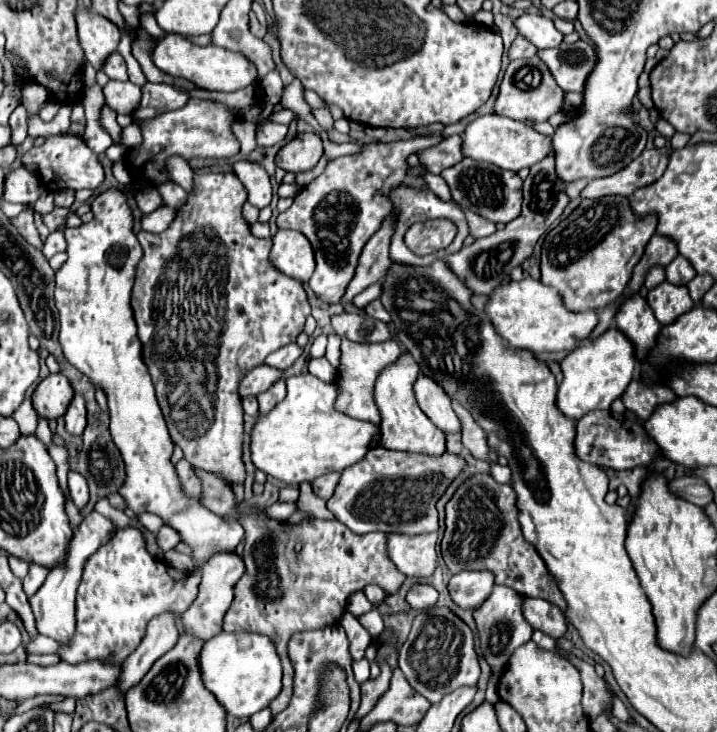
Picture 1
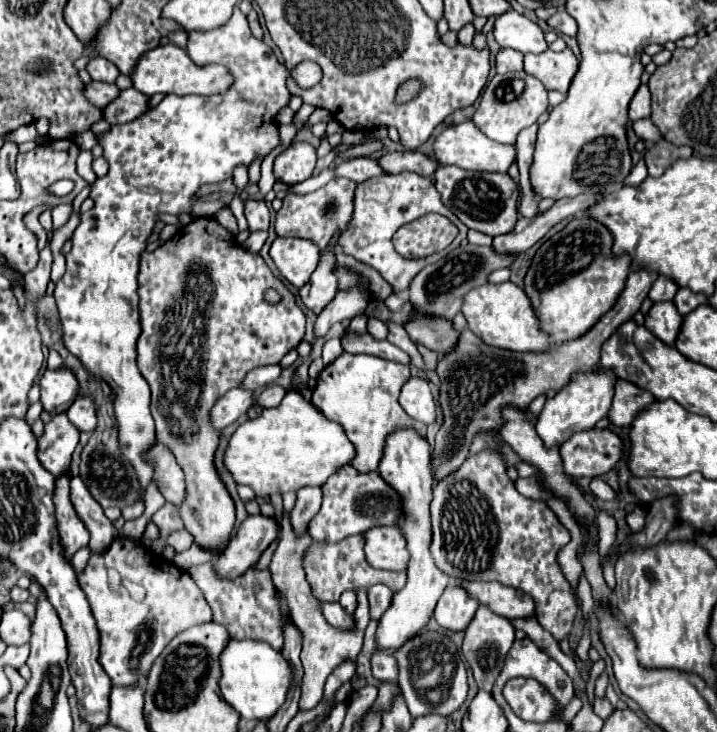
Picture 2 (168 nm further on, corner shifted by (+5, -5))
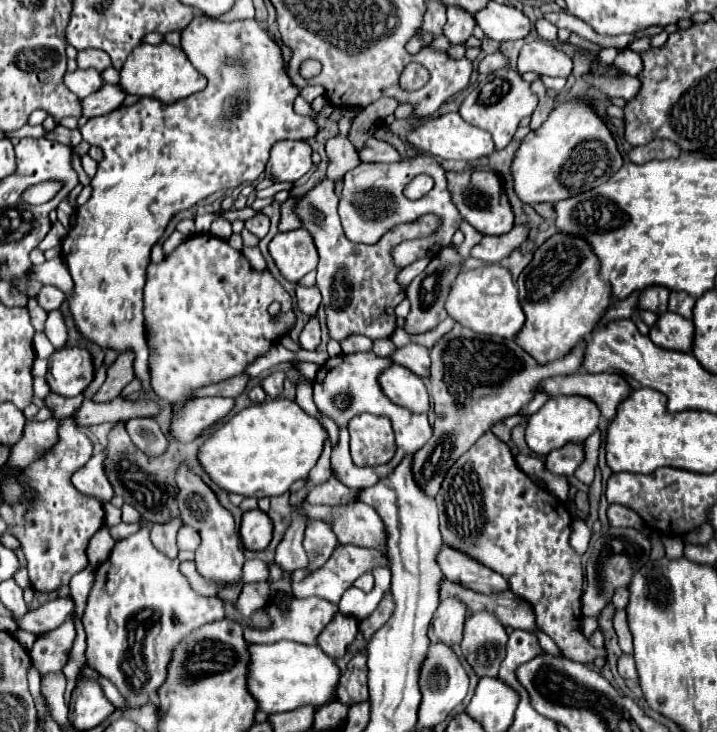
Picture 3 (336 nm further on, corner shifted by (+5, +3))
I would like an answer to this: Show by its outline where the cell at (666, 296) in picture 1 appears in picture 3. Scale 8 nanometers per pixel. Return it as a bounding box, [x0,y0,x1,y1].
[650,312,694,352]

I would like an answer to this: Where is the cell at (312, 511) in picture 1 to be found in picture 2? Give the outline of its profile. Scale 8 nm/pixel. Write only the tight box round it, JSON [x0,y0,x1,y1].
[270,492,370,710]

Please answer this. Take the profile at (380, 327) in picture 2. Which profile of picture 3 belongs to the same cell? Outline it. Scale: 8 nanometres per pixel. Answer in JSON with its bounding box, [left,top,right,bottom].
[372,338,396,359]

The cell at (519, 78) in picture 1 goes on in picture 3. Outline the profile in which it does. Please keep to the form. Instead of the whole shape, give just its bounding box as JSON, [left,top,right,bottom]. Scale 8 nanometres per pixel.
[458,70,538,150]

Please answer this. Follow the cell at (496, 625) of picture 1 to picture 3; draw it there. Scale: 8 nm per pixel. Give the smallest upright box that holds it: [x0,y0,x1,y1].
[460,612,508,678]

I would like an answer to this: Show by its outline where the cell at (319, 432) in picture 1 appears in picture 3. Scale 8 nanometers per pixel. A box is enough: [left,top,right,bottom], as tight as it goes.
[198,400,326,498]

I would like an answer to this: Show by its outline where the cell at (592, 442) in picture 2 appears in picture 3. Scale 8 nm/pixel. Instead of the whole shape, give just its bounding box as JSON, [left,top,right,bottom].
[546,444,584,476]

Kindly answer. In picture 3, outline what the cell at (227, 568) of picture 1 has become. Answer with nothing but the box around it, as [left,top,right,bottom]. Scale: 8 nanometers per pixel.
[240,510,272,550]

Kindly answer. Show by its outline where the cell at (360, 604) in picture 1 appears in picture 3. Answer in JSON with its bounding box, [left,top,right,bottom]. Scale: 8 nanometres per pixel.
[339,586,366,616]

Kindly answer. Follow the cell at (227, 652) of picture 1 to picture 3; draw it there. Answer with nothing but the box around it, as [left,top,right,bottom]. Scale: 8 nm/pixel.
[248,642,340,714]

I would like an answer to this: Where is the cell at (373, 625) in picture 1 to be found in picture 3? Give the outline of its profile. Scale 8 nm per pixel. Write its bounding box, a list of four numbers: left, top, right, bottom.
[244,596,338,644]

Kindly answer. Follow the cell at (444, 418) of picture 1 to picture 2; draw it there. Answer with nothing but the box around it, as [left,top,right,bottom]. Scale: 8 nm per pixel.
[400,376,436,424]

